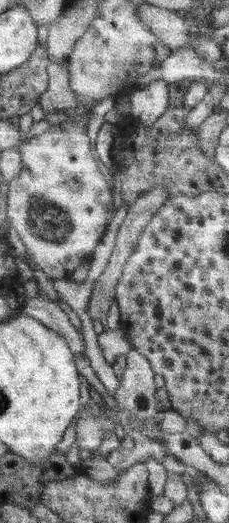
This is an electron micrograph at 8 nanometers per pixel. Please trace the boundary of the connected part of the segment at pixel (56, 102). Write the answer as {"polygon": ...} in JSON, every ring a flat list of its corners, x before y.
{"polygon":[[52,62,47,66,48,88,39,96,42,110,52,113,73,111,77,106,77,98,70,88,69,70,66,64,61,67]]}

